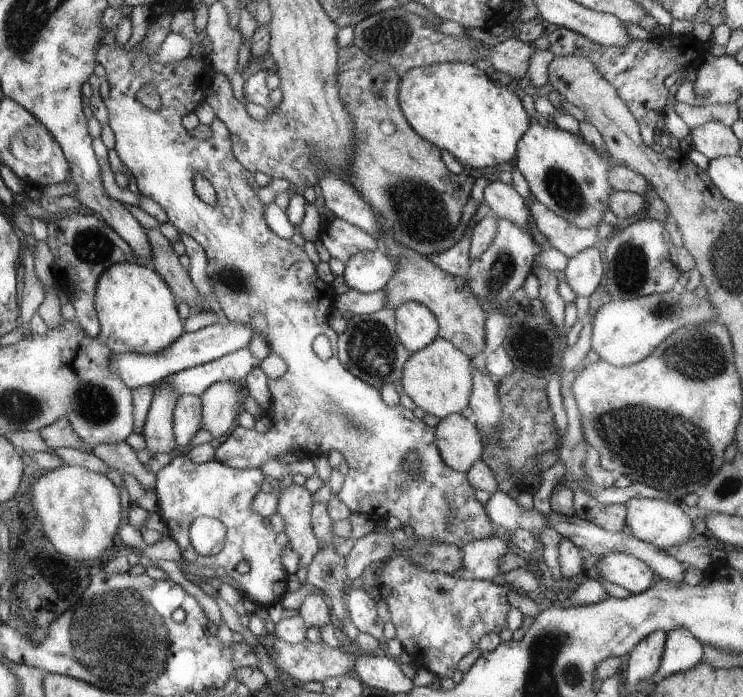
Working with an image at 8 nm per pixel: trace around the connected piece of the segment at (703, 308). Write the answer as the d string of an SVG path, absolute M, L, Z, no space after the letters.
M681 287L664 294L646 295L632 300L613 299L602 305L593 317L591 335L592 351L612 366L625 367L653 354L656 347L672 332L688 324L719 320L719 313L708 300L700 300L694 291L686 292Z

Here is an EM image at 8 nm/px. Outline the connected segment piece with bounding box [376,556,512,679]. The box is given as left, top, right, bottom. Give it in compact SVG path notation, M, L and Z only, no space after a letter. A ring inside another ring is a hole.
M396 556L386 562L382 572L376 577L376 586L381 599L388 605L392 624L396 627L396 636L402 643L403 649L411 657L416 667L429 670L436 677L452 678L458 662L478 647L479 640L484 635L497 633L506 628L506 614L510 610L510 600L506 594L511 594L508 585L494 584L492 581L466 579L444 572L428 572L421 569L414 561L406 556Z

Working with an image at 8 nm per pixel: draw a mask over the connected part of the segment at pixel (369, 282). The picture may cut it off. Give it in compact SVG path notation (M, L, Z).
M381 249L362 251L351 256L345 264L344 281L352 290L361 293L378 292L396 272L396 264Z

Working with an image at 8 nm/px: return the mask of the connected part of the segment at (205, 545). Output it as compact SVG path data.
M198 516L190 525L190 538L200 555L216 555L226 549L226 526L208 516Z

